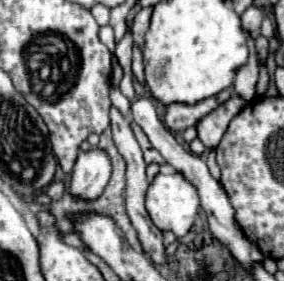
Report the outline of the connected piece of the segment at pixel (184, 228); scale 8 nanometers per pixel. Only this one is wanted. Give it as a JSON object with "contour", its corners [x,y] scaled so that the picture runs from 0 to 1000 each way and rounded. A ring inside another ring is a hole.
{"contour":[[[630,612],[553,619],[511,690],[511,733],[539,797],[574,826],[651,840],[701,754],[701,698]]]}

